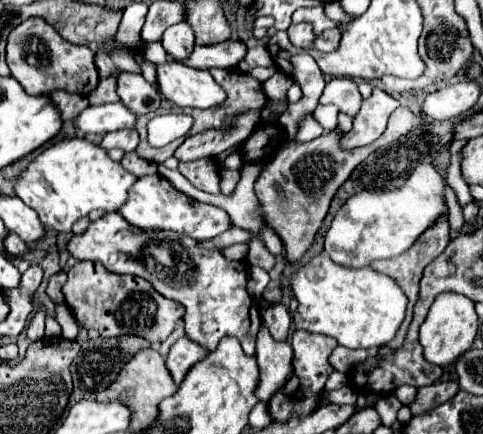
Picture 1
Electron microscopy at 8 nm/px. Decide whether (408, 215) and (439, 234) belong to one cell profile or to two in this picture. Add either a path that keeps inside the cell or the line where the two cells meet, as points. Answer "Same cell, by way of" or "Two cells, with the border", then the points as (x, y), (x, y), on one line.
Two cells, with the border (370, 266), (375, 260), (389, 259), (407, 251), (426, 229), (433, 226), (435, 220), (443, 212), (448, 211)

